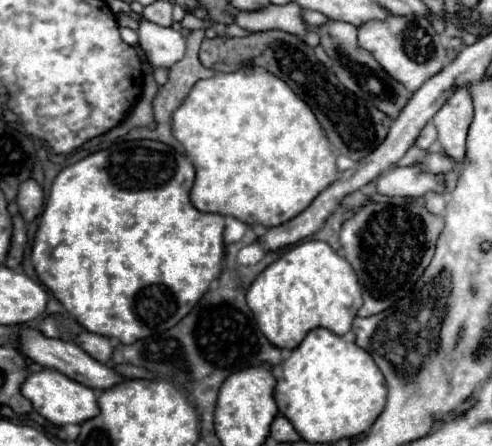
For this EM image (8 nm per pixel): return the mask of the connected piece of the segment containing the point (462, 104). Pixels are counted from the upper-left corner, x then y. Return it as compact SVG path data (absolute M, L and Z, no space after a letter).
M471 85L457 87L433 117L433 123L439 131L439 145L457 163L465 157L465 139L471 121L473 121Z

